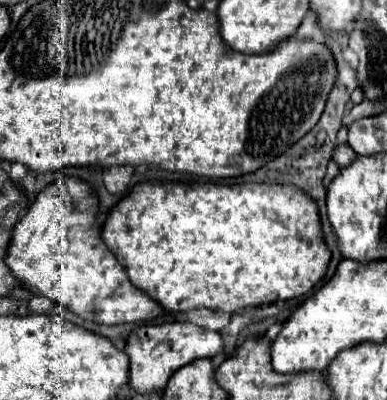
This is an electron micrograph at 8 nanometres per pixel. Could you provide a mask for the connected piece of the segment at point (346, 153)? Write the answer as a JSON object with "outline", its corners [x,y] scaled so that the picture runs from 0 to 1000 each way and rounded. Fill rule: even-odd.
{"outline":[[[876,360],[876,365],[866,365],[866,375],[860,375],[860,405],[866,405],[876,420],[891,420],[891,415],[912,410],[917,395],[922,395],[922,385],[902,370],[902,360]]]}

